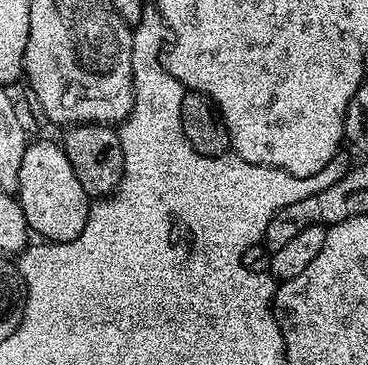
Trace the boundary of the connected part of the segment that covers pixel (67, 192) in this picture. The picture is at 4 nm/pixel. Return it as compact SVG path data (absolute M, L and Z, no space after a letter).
M37 139L26 146L23 165L19 167L19 185L16 196L29 222L34 236L50 243L70 243L83 233L87 225L91 198L83 191L82 185L72 169L64 146L49 139Z

